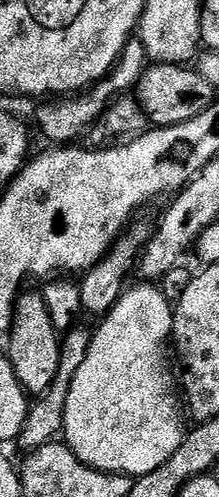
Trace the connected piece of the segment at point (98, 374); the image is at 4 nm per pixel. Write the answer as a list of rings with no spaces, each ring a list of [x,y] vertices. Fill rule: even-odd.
[[[138,284],[135,290],[127,289],[122,297],[118,299],[117,304],[106,313],[105,318],[97,323],[98,331],[93,331],[90,339],[90,346],[86,350],[86,355],[82,358],[82,363],[78,366],[78,371],[74,374],[74,379],[70,381],[70,391],[66,394],[66,406],[62,410],[62,434],[64,435],[65,445],[70,447],[70,451],[76,455],[84,464],[92,467],[94,470],[103,470],[105,474],[125,474],[127,476],[141,476],[148,472],[156,472],[160,464],[164,464],[180,448],[184,437],[182,430],[182,414],[178,411],[178,402],[180,406],[180,394],[176,389],[176,378],[166,367],[166,354],[168,358],[168,343],[172,338],[174,329],[174,312],[172,302],[165,298],[154,284]]]

